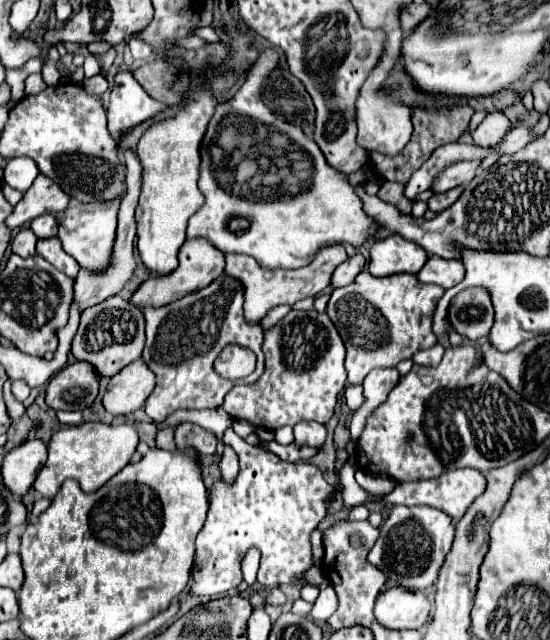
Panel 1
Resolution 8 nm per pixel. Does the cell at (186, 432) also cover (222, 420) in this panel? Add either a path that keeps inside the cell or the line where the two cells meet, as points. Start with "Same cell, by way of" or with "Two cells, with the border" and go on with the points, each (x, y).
Two cells, with the border (176, 426), (189, 422), (213, 433), (218, 439), (216, 453)

